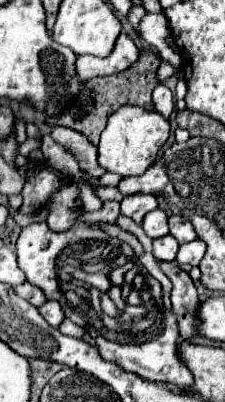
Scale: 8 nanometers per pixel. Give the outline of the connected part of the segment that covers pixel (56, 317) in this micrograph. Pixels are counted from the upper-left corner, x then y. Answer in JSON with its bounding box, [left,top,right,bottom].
[38,300,64,328]

